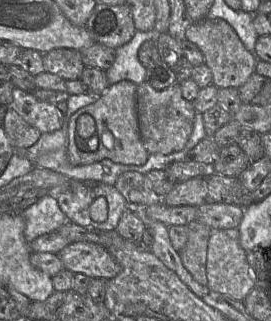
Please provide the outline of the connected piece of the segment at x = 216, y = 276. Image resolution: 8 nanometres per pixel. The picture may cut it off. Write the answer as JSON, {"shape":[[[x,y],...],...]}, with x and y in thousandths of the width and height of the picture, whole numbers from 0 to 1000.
{"shape":[[[878,710],[782,717],[760,810],[764,888],[782,907],[897,938],[941,894],[926,835],[915,826],[908,779],[882,757]]]}

